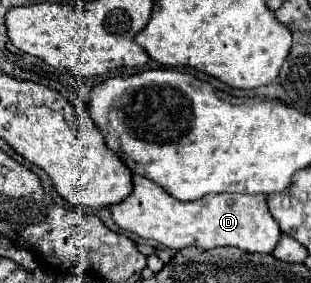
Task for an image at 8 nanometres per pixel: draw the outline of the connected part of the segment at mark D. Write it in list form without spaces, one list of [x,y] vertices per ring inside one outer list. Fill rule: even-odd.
[[[134,176],[132,196],[122,204],[114,204],[110,210],[120,228],[138,234],[144,240],[156,240],[172,250],[188,246],[206,250],[216,246],[236,246],[246,252],[272,254],[282,236],[278,222],[268,212],[266,196],[262,194],[208,194],[194,202],[180,202],[144,176]]]

